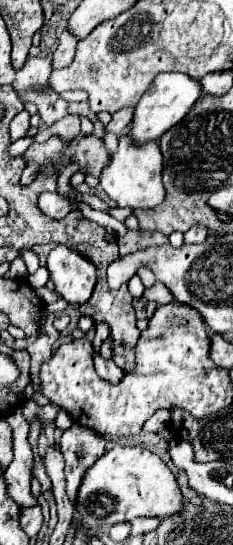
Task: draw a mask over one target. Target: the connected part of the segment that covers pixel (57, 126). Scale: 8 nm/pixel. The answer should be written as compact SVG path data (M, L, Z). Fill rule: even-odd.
M66 115L66 117L62 117L60 121L56 121L54 125L50 125L50 127L44 127L44 129L40 129L32 139L34 139L34 143L44 143L48 137L44 137L42 133L50 133L50 137L52 135L60 135L60 139L62 141L72 141L72 139L76 139L78 135L80 135L80 119L78 119L78 115Z

